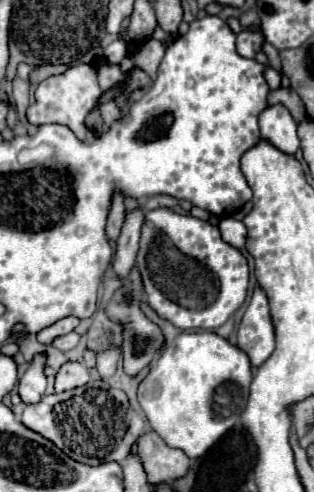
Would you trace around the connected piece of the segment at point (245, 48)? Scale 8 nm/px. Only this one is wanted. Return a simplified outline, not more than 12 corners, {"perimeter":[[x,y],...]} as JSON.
{"perimeter":[[242,29],[236,49],[242,57],[254,57],[262,49],[260,31]]}

